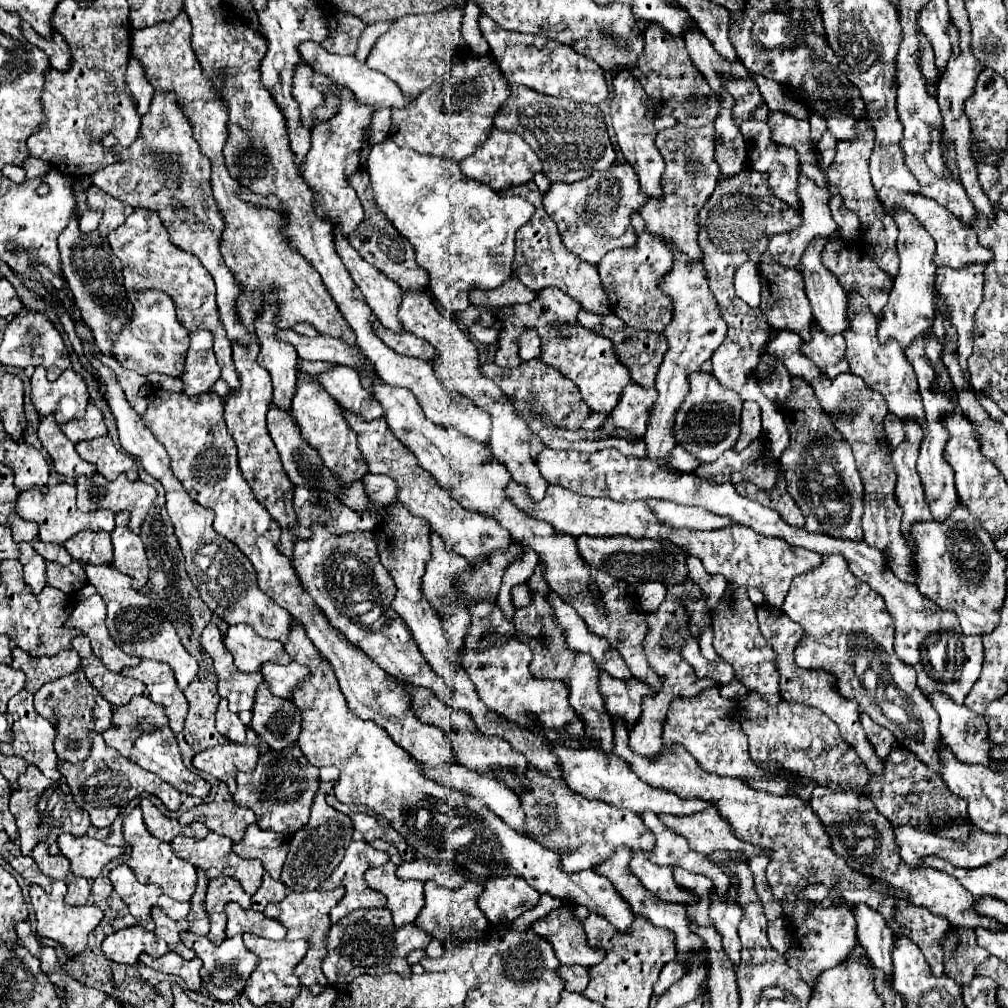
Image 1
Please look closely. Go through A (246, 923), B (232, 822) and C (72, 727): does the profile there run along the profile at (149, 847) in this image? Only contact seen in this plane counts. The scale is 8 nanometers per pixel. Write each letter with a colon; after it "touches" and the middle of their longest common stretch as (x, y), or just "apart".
A: apart
B: apart
C: apart

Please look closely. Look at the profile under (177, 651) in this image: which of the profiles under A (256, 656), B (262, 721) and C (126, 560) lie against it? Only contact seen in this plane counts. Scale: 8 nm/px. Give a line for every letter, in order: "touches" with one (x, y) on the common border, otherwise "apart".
A: apart
B: apart
C: touches (127, 575)

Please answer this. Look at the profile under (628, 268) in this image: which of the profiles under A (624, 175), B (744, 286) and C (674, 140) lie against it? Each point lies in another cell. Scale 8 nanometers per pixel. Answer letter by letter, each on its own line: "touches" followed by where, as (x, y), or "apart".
A: touches (617, 248)
B: apart
C: touches (659, 240)

